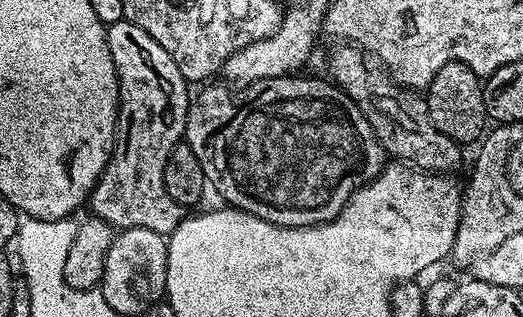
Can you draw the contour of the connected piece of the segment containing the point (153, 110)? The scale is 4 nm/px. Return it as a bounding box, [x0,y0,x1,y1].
[89,19,189,238]

